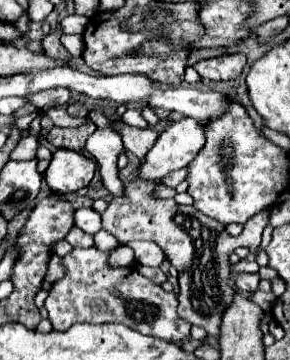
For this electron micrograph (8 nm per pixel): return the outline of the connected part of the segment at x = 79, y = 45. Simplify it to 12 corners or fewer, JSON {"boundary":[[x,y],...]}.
{"boundary":[[62,34],[60,44],[74,57],[84,52],[82,36]]}

